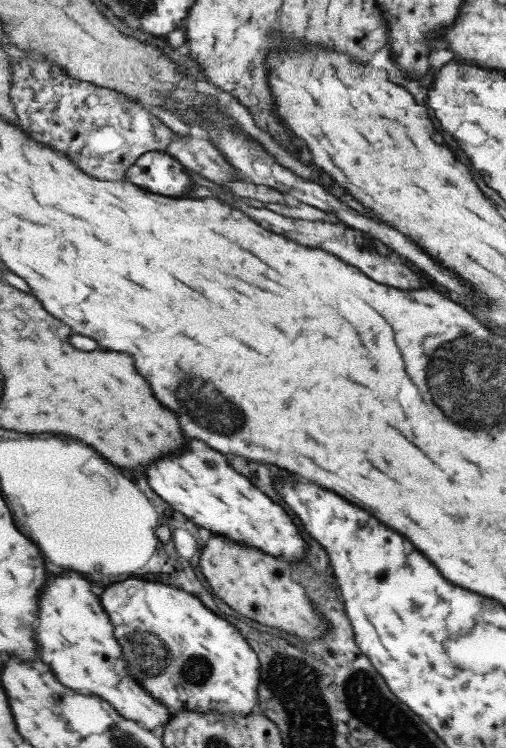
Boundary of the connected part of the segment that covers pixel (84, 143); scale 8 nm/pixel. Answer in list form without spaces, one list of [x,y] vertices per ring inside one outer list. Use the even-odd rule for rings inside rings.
[[[13,58],[13,72],[14,90],[10,96],[13,97],[15,113],[18,114],[22,129],[41,143],[70,156],[83,171],[99,180],[123,181],[130,168],[144,155],[165,151],[167,144],[173,142],[176,133],[163,120],[153,116],[143,106],[129,102],[123,93],[98,87],[92,82],[75,80],[59,65],[40,59]]]

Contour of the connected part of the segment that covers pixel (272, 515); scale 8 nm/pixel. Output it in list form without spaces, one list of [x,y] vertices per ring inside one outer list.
[[[191,440],[183,452],[155,460],[155,464],[147,468],[147,478],[163,501],[187,515],[206,533],[210,531],[257,547],[291,564],[307,558],[307,540],[303,540],[283,506],[273,502],[247,476],[239,474],[221,452],[203,440]]]

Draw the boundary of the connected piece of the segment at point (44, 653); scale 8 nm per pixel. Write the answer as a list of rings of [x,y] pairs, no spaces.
[[[79,572],[51,574],[47,588],[43,588],[43,616],[39,616],[39,656],[51,668],[63,684],[83,694],[99,694],[114,709],[129,720],[137,721],[145,728],[161,732],[171,722],[173,712],[151,696],[130,670],[121,643],[113,636],[113,621],[103,608],[99,596],[91,584],[81,578]]]

